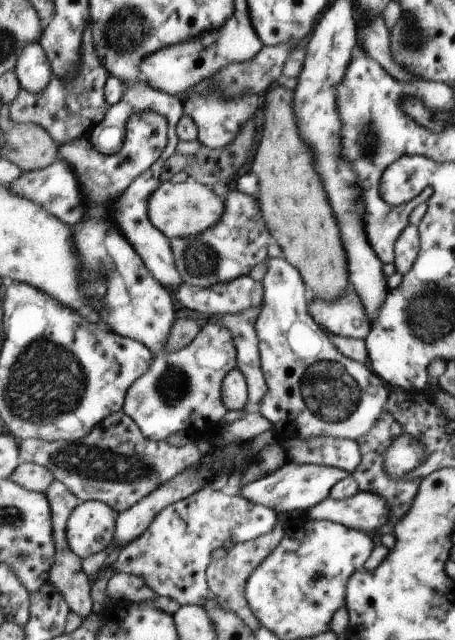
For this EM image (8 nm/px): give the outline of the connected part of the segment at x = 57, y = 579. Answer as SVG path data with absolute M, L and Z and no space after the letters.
M53 480L53 482L49 484L49 488L47 488L43 494L45 494L45 498L47 498L47 502L49 502L49 508L51 508L51 530L53 530L51 534L53 534L53 546L55 546L53 564L51 564L51 568L49 568L49 578L47 578L47 582L53 584L55 590L65 598L65 604L67 604L69 612L75 612L75 614L81 618L81 622L83 622L83 620L87 620L87 618L91 616L89 578L87 578L87 574L81 570L81 558L79 558L77 554L73 554L73 550L69 548L67 538L65 538L67 518L69 518L69 514L73 512L73 508L81 504L81 500L79 500L75 494L71 494L71 492L63 486L63 482L59 482L59 480Z

